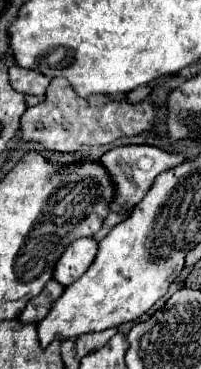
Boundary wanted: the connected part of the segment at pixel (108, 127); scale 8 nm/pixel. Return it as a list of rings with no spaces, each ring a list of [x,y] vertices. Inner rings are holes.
[[[62,77],[52,79],[46,101],[28,107],[22,115],[22,133],[24,141],[40,141],[50,151],[78,151],[80,145],[102,145],[110,143],[122,135],[136,135],[154,125],[152,103],[144,99],[142,103],[130,105],[126,101],[116,101],[106,95],[78,97],[70,83]]]

